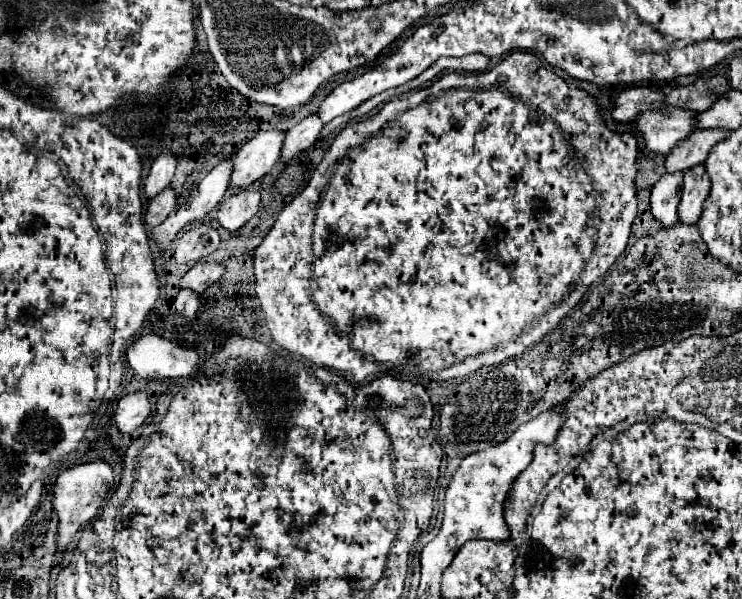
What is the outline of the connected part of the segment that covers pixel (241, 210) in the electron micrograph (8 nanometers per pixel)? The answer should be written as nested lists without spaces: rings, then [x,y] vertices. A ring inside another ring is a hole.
[[[241,190],[239,194],[233,194],[221,202],[217,212],[217,222],[221,224],[223,230],[235,232],[247,220],[251,220],[251,216],[259,210],[259,202],[261,202],[259,192]]]

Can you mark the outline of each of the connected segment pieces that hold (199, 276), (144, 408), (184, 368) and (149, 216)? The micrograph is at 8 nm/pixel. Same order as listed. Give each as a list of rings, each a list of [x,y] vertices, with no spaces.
[[[197,262],[181,280],[179,288],[193,290],[195,294],[203,294],[213,282],[217,282],[225,272],[225,266],[221,264],[207,264],[207,262]]]
[[[145,392],[127,394],[119,400],[115,410],[115,424],[121,434],[135,432],[151,414],[151,398]]]
[[[155,334],[135,340],[127,350],[127,360],[131,368],[145,380],[189,376],[201,362],[195,350],[181,348]]]
[[[167,188],[165,192],[161,192],[157,198],[153,198],[147,206],[147,212],[145,212],[145,226],[149,228],[155,228],[157,224],[161,224],[177,206],[177,198],[175,198],[175,192],[171,188]]]

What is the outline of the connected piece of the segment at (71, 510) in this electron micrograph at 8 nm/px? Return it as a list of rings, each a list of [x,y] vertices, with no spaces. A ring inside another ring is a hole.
[[[95,460],[95,462],[89,462],[89,464],[79,464],[79,466],[69,468],[69,470],[61,472],[57,476],[55,490],[53,490],[53,510],[57,512],[57,518],[59,518],[59,528],[57,528],[59,544],[57,544],[55,560],[51,564],[53,568],[63,564],[63,556],[65,556],[69,544],[73,542],[75,534],[95,518],[103,498],[107,496],[109,488],[113,486],[113,480],[115,480],[113,470],[103,460]]]

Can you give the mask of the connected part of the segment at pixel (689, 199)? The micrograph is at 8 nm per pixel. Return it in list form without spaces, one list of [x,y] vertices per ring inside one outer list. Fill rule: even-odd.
[[[697,164],[685,172],[685,184],[683,184],[681,202],[679,202],[679,220],[683,224],[697,222],[705,196],[709,194],[709,188],[711,188],[711,182],[703,164]]]

